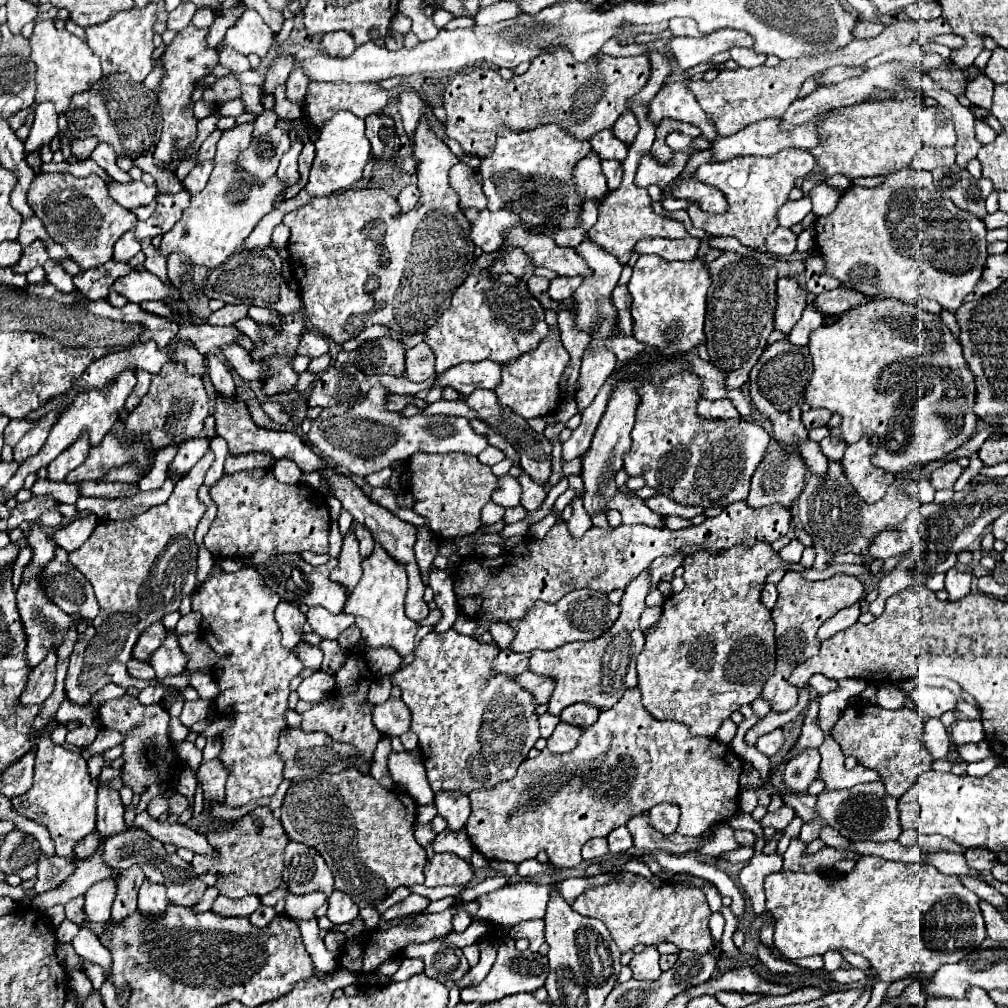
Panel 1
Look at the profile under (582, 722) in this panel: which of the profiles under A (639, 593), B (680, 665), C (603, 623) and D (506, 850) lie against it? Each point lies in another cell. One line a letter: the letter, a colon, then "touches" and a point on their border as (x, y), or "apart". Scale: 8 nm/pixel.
A: touches (580, 702)
B: apart
C: apart
D: touches (593, 723)

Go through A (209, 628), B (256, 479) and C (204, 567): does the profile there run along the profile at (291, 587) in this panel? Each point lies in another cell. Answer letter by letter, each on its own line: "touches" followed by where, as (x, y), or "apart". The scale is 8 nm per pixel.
A: touches (265, 581)
B: touches (270, 554)
C: apart

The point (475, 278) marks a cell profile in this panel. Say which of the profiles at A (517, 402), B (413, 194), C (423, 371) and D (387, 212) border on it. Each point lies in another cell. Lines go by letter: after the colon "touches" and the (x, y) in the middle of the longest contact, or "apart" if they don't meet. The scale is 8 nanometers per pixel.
A: touches (528, 351)
B: apart
C: touches (433, 354)
D: touches (450, 302)

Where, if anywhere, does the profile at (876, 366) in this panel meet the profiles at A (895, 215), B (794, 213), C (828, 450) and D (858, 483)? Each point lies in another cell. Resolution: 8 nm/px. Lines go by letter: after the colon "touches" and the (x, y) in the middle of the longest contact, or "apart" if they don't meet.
A: touches (894, 299)
B: apart
C: touches (842, 439)
D: touches (874, 452)

